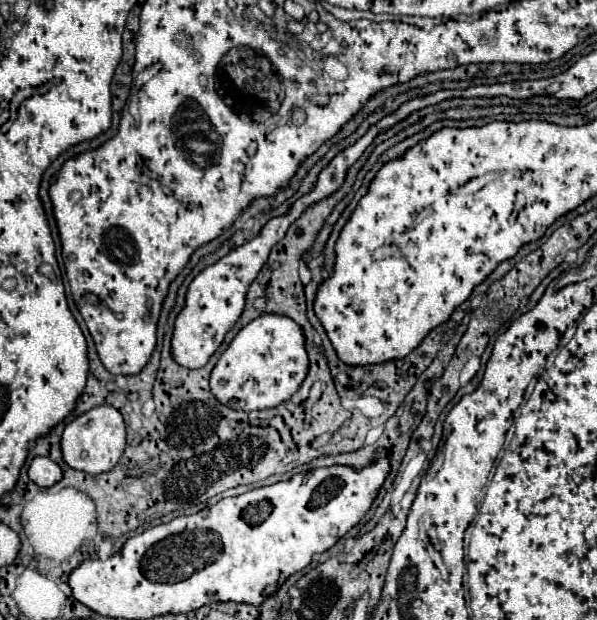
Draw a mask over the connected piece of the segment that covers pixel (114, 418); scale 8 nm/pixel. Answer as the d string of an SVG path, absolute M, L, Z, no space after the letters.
M111 405L93 407L91 411L75 417L61 435L61 453L65 463L71 469L85 471L91 475L113 469L119 457L123 455L123 449L125 449L125 423L121 413Z

